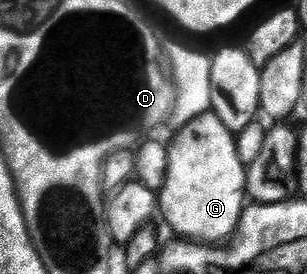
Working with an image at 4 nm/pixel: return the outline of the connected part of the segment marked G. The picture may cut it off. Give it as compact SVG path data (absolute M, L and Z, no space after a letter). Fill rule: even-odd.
M206 114L196 120L188 121L184 125L186 128L182 130L177 136L177 141L174 144L170 143L168 145L169 150L169 174L165 187L161 189L159 193L159 212L163 217L165 215L165 220L178 232L178 237L184 238L189 242L196 242L206 246L217 246L222 242L220 240L228 241L230 237L236 233L237 228L241 225L241 213L245 211L247 207L247 193L245 191L245 174L247 171L247 165L243 163L239 158L239 150L237 149L237 136L227 128L219 120L215 114Z

